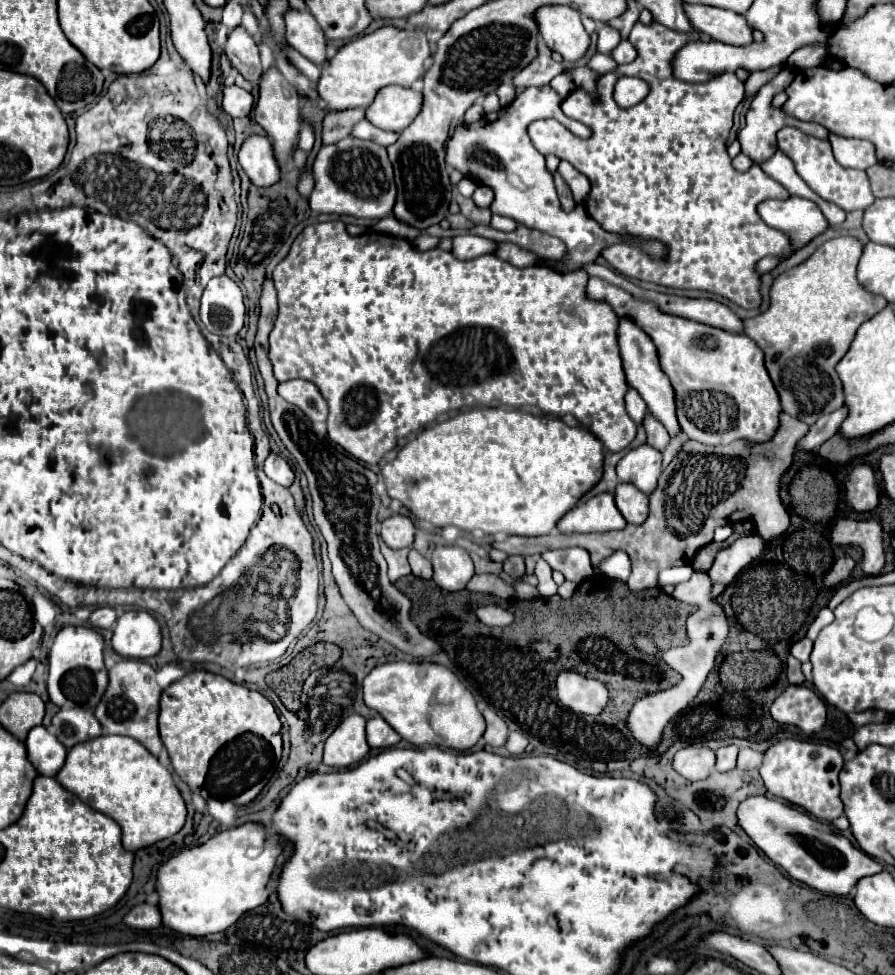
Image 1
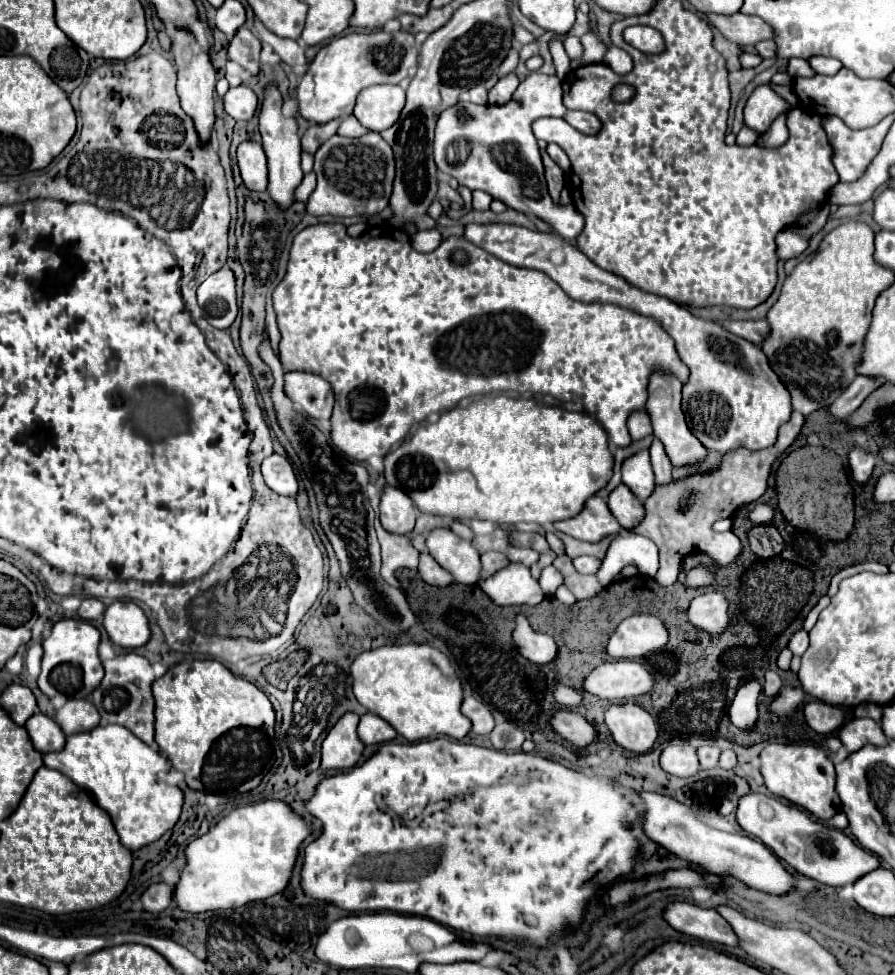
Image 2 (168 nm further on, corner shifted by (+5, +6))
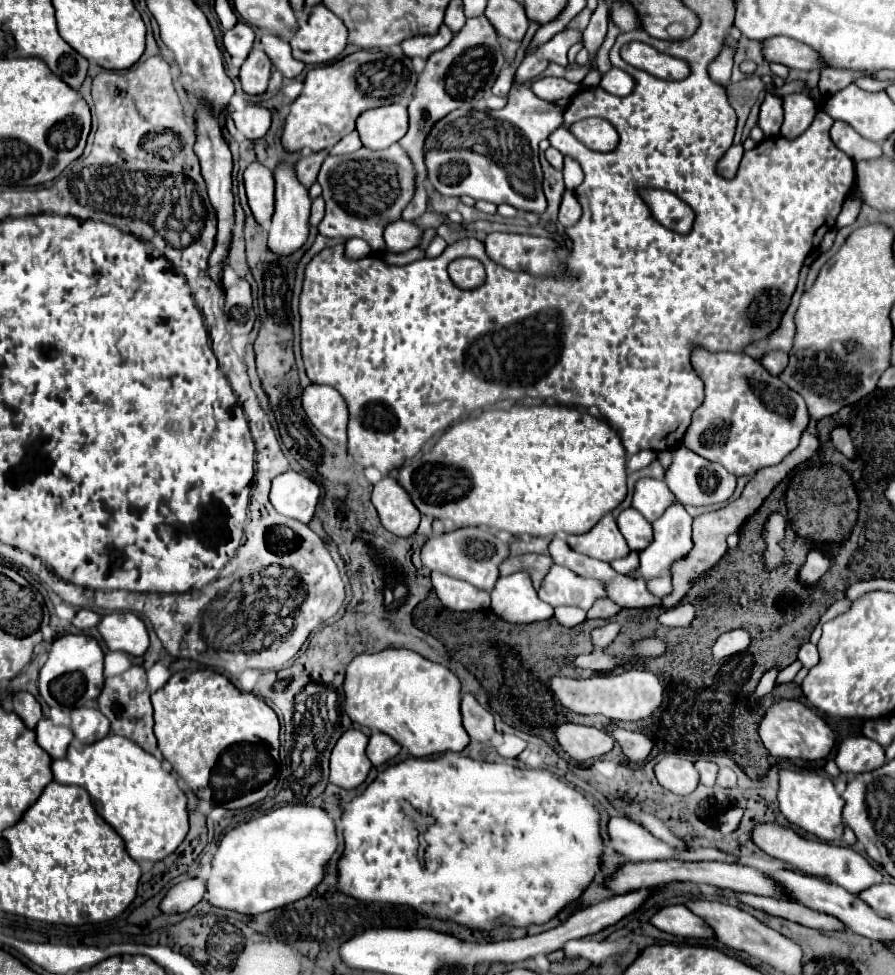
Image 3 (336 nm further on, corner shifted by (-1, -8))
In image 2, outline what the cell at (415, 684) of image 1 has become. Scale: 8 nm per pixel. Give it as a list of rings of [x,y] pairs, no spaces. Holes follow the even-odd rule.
[[[427,644],[381,646],[357,656],[351,666],[353,694],[361,706],[387,720],[405,740],[421,742],[437,734],[463,740],[471,720],[461,712],[463,686],[449,658]]]

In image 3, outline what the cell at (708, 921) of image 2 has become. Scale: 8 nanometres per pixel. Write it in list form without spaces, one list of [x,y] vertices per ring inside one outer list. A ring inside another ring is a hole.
[[[675,904],[675,906],[665,906],[657,910],[649,922],[657,926],[663,932],[683,936],[683,938],[713,938],[713,930],[699,918],[695,916],[689,908]]]

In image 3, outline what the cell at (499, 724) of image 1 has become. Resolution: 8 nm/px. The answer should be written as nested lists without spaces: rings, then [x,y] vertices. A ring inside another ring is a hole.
[[[463,694],[461,698],[461,714],[463,714],[463,726],[471,740],[477,742],[489,742],[495,734],[493,714],[487,712],[473,694]]]

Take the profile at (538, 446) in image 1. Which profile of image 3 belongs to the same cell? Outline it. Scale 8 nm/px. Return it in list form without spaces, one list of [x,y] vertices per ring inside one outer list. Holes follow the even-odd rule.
[[[515,404],[511,410],[487,410],[477,418],[467,418],[451,426],[439,442],[433,446],[429,454],[419,454],[411,462],[405,462],[399,470],[399,482],[401,486],[411,494],[413,504],[419,508],[421,514],[431,516],[431,518],[449,518],[455,522],[457,528],[463,526],[489,526],[497,530],[507,530],[511,534],[525,534],[523,530],[551,530],[553,534],[557,532],[567,532],[567,534],[585,534],[589,532],[607,512],[617,508],[625,496],[627,496],[627,454],[625,448],[621,446],[621,438],[617,438],[617,432],[601,418],[591,416],[587,410],[579,408],[567,408],[567,406],[521,406]],[[461,488],[471,488],[463,498]]]

